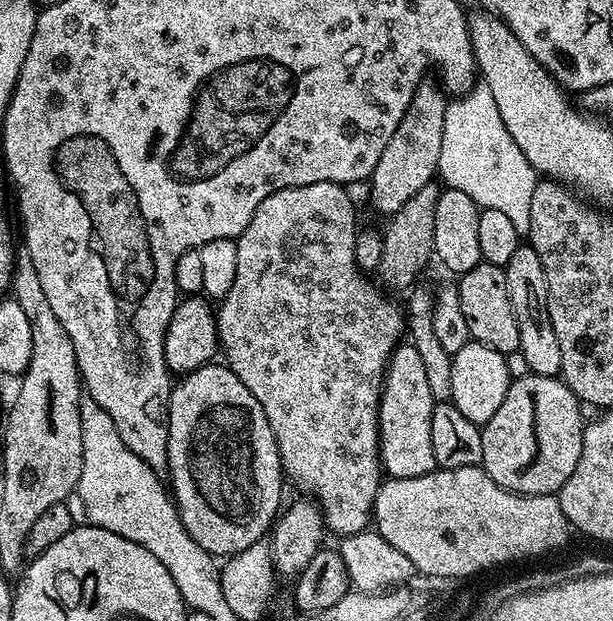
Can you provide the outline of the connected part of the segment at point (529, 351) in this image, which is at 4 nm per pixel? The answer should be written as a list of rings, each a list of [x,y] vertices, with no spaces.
[[[522,246],[514,250],[510,262],[503,265],[506,274],[506,286],[510,290],[510,306],[514,306],[514,318],[518,318],[518,338],[520,352],[530,365],[530,373],[534,376],[560,376],[562,366],[562,350],[558,350],[558,338],[554,338],[552,323],[548,317],[548,291],[546,290],[546,274],[542,270],[542,262],[531,246]]]

